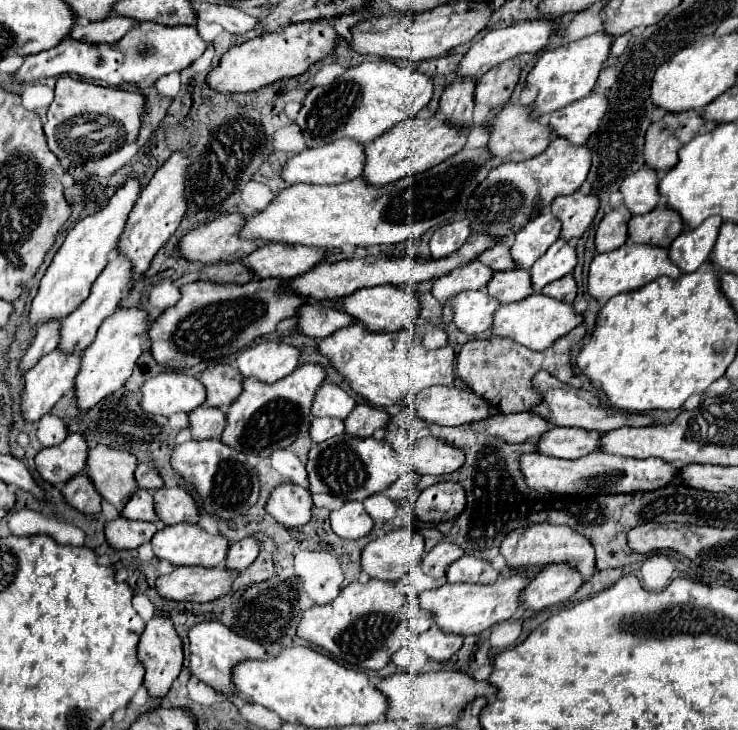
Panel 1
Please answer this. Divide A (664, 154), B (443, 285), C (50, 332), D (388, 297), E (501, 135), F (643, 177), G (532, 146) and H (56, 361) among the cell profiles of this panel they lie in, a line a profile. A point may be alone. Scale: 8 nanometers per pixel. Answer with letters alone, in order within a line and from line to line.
A
B
C
D
E G
F
H

